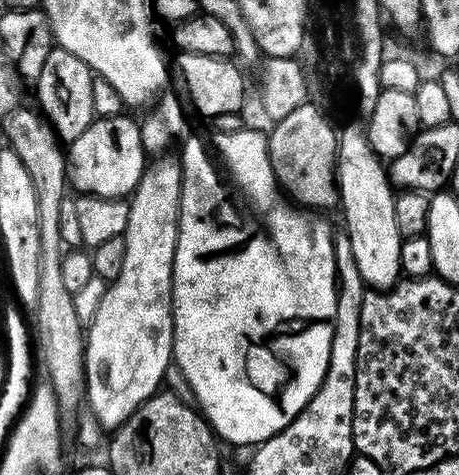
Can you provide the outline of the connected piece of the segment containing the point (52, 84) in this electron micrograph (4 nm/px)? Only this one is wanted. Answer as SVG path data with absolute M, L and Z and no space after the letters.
M55 46L50 54L45 58L44 69L41 70L40 78L37 81L39 88L38 111L45 117L50 131L54 133L60 141L70 142L76 140L82 132L91 125L96 117L94 110L93 86L96 77L91 71L91 67L77 54L69 54L69 50Z

